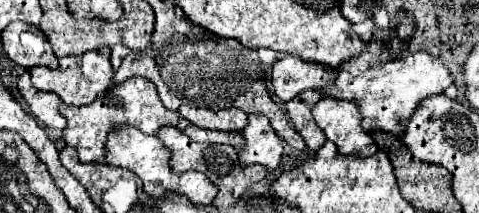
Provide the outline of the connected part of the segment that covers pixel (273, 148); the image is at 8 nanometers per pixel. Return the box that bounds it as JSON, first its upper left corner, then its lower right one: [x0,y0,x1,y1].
[236,113,282,171]

